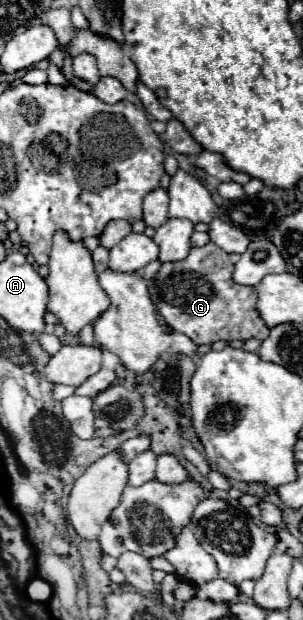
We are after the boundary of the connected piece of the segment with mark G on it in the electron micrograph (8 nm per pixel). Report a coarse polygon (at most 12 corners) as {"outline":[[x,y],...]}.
{"outline":[[218,245],[162,263],[166,325],[196,345],[260,339],[258,289]]}

